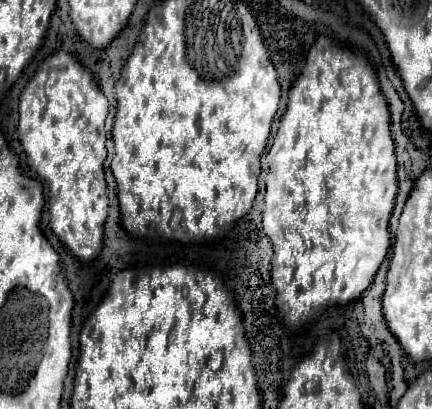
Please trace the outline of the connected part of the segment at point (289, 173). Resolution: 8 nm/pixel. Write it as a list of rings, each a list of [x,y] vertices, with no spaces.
[[[325,36],[310,47],[306,65],[288,91],[288,107],[266,159],[264,231],[274,247],[272,283],[282,319],[294,327],[324,307],[358,299],[390,247],[388,219],[398,193],[390,109],[376,71],[362,51],[338,47]]]

